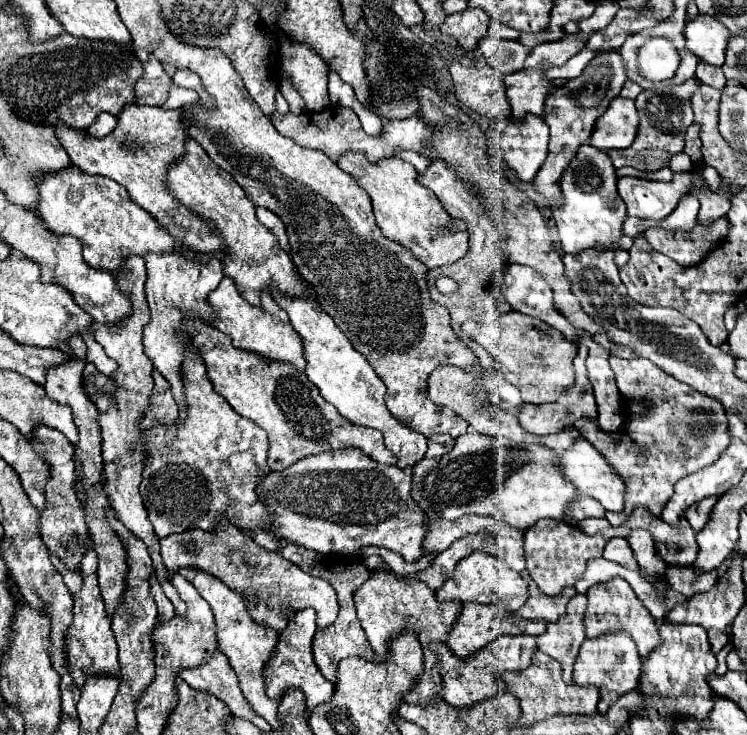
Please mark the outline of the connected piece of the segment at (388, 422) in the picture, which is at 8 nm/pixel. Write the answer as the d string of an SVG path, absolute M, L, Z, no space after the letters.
M277 298L275 300L291 318L293 328L301 334L307 358L307 378L319 388L321 396L333 404L343 418L353 424L375 428L383 434L385 446L397 456L399 468L413 468L427 452L427 438L409 426L393 418L385 406L385 386L367 360L351 346L345 334L335 326L329 314L321 310L317 302L305 302L299 298Z

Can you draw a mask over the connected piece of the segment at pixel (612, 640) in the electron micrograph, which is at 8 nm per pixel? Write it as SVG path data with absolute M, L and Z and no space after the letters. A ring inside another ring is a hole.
M603 634L603 638L585 640L579 656L573 666L573 680L579 686L597 686L601 692L599 700L599 712L605 714L605 710L627 692L635 690L639 686L639 674L641 674L641 662L635 648L635 642L627 638L627 634Z

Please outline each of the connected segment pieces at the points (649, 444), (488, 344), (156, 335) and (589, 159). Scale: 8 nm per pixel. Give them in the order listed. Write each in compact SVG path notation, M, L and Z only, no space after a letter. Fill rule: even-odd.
M611 356L609 364L615 372L621 398L625 402L645 404L647 416L643 420L625 420L617 432L621 436L619 440L613 440L609 432L597 428L593 420L585 420L585 426L577 430L591 444L595 444L597 450L603 450L615 470L619 470L629 482L623 516L611 512L605 516L611 526L621 526L639 506L647 508L653 516L659 516L663 502L667 502L667 498L673 494L675 482L715 464L721 452L731 444L731 438L727 434L725 410L719 406L719 402L711 402L711 398L705 394L699 394L695 388L665 374L651 360L623 360Z
M503 318L501 322L489 326L467 320L463 324L463 332L493 356L497 370L505 376L507 382L515 384L521 390L525 402L557 402L574 384L573 358L577 356L577 344L569 342L567 338L563 338L563 334L549 326L531 322L531 318ZM547 362L551 362L551 366L547 366Z
M147 254L145 256L147 266L147 304L151 312L149 324L143 328L143 346L147 350L147 356L153 360L155 368L165 376L165 380L171 384L171 392L175 402L181 406L181 424L187 418L185 412L185 382L183 382L183 360L187 350L197 350L193 344L191 334L187 332L183 320L201 320L205 324L211 324L215 318L215 310L209 304L209 292L213 292L219 282L223 280L223 264L221 262L193 262L185 256L173 256L173 254ZM175 310L179 314L175 314Z
M581 144L575 158L567 164L559 180L563 204L551 206L555 226L559 228L563 252L579 252L591 246L607 248L613 244L615 236L621 234L621 224L627 214L623 200L619 200L615 184L617 184L615 168L607 152L591 144Z

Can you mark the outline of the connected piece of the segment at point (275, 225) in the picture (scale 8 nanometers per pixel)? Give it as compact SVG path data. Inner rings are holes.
M257 208L257 218L259 218L259 222L263 222L263 224L277 236L279 246L281 246L283 250L289 250L289 242L287 242L287 234L285 234L283 222L281 222L273 212L269 212L267 208Z

